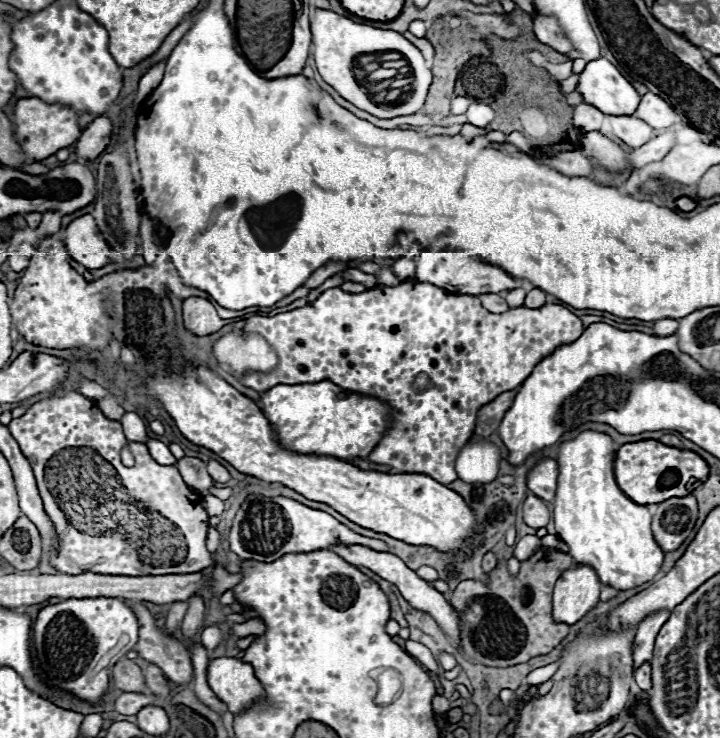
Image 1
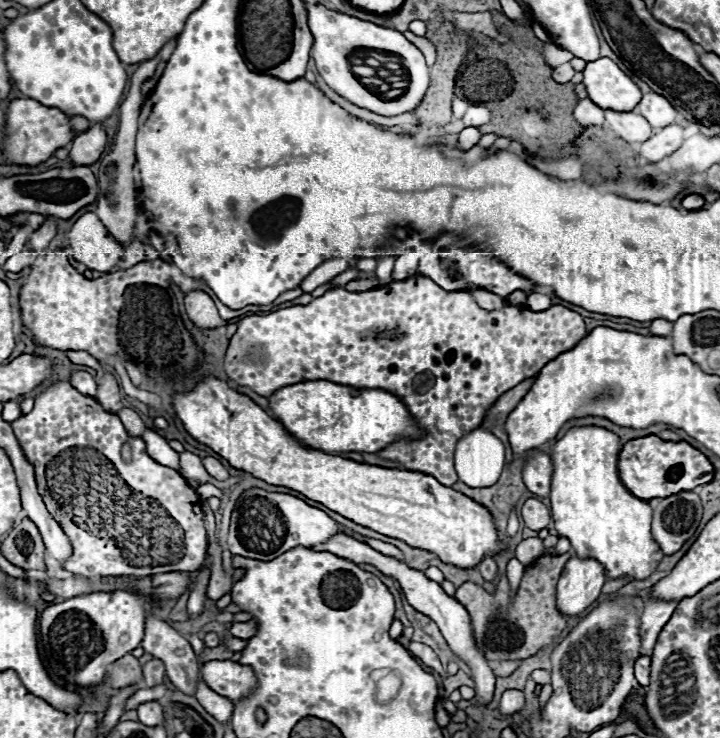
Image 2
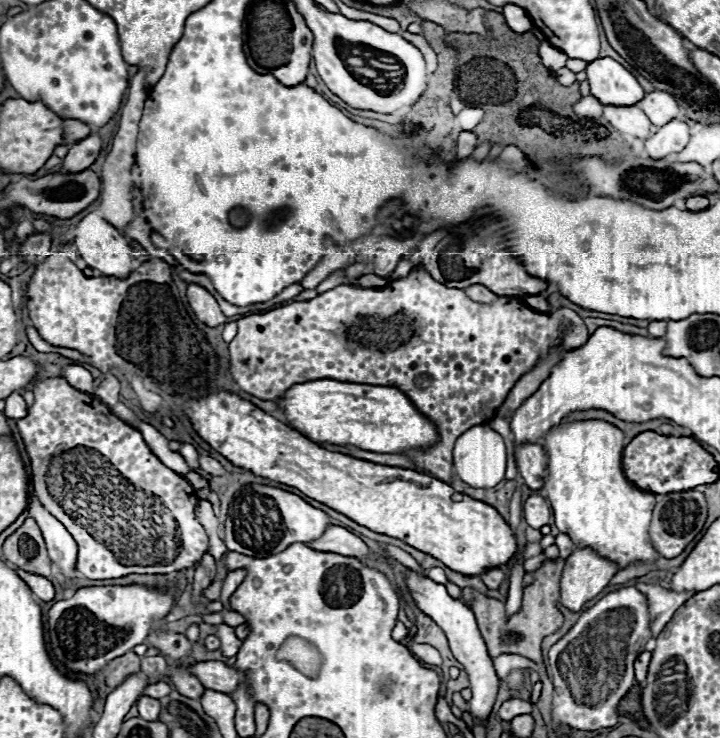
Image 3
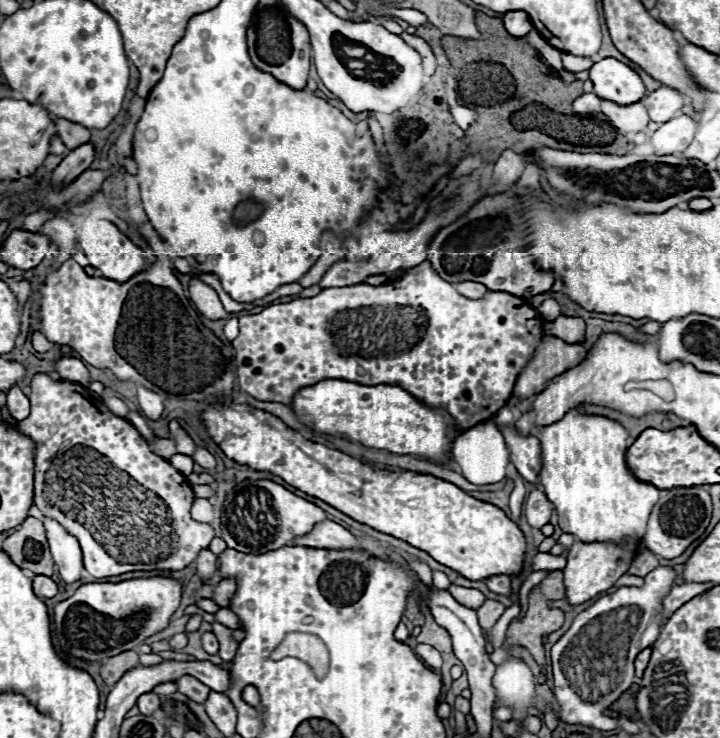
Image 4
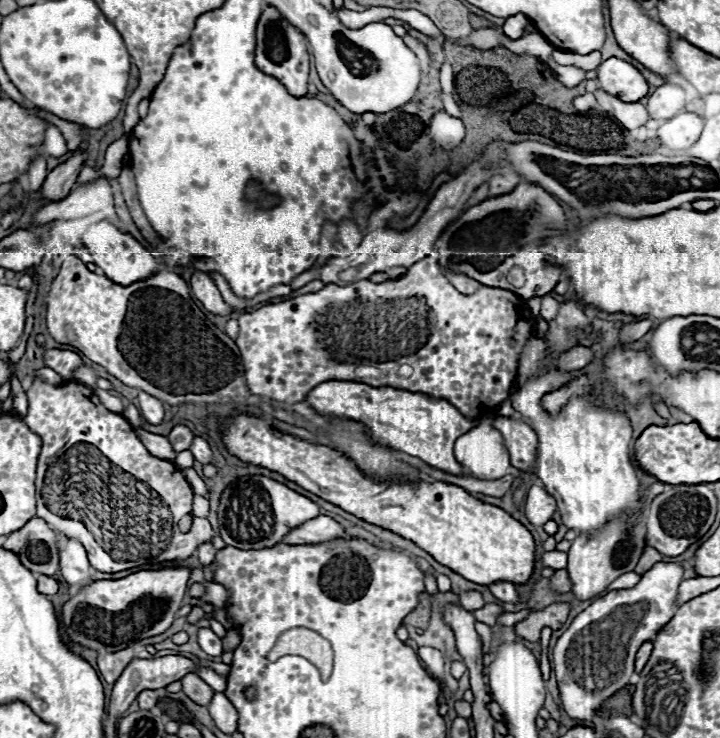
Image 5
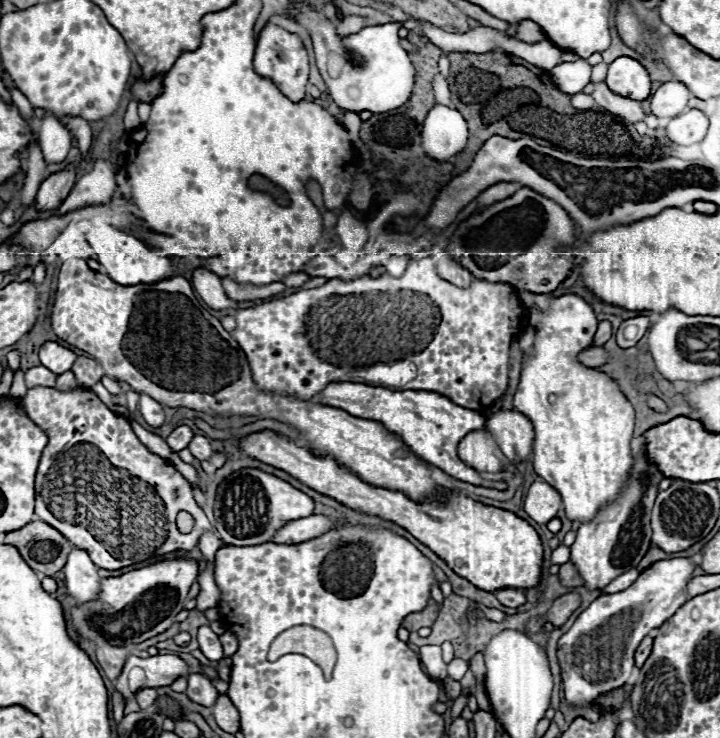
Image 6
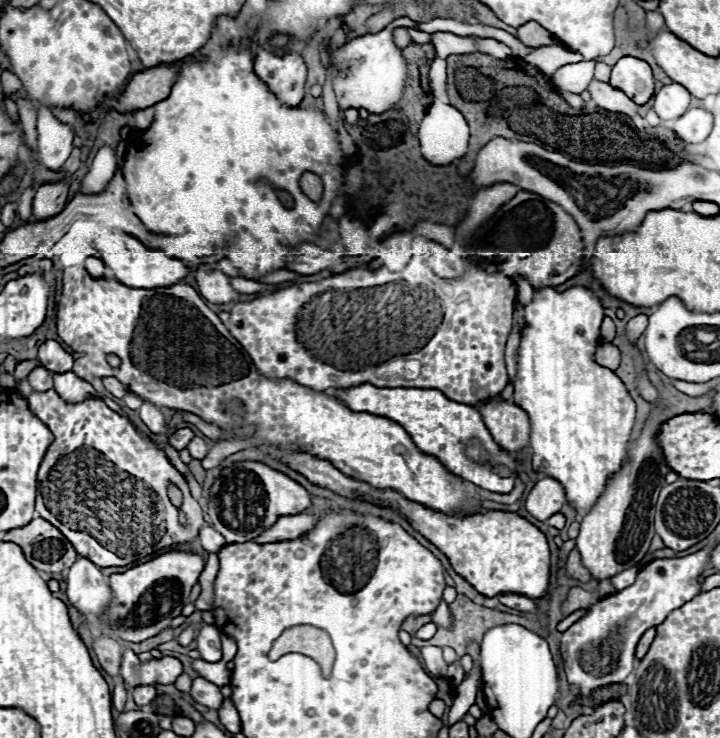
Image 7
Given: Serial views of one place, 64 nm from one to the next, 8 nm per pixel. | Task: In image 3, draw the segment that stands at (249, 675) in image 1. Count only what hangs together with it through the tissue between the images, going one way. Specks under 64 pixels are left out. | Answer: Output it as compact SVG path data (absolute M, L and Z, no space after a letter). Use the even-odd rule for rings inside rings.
M216 660L196 662L190 666L190 672L204 684L204 688L224 692L224 694L230 694L232 690L236 690L240 680L244 680L244 676L240 676L240 672L226 666L224 662L216 662Z

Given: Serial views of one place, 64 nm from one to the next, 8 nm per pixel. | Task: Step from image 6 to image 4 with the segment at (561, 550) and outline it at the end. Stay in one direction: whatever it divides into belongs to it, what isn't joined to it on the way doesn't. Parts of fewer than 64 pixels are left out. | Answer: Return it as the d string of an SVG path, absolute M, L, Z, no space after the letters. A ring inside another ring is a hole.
M537 553L531 560L530 569L539 570L562 570L566 566L566 558L562 555L555 556L550 553Z

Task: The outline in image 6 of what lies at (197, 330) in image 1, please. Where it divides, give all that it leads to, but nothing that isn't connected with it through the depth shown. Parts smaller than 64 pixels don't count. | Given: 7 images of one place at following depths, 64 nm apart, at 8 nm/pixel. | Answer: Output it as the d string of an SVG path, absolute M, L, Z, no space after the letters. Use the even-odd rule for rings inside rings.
M196 268L194 270L194 278L192 278L192 286L196 290L196 294L214 310L224 310L224 308L236 308L238 302L230 300L226 296L226 290L222 286L222 280L218 274L210 272L208 268Z

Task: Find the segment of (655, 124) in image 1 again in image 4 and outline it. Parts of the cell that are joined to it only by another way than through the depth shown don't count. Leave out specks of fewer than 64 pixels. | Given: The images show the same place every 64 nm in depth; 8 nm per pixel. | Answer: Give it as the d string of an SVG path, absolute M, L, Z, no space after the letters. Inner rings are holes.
M660 86L658 90L654 90L652 94L648 94L642 104L648 108L648 114L654 122L662 124L668 122L670 118L674 118L682 106L684 106L684 96L670 88L670 86Z

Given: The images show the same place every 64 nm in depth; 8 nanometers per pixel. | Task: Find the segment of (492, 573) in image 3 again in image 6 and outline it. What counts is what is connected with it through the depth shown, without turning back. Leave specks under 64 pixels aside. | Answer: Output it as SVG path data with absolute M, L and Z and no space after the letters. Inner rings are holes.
M502 588L502 590L496 590L494 594L496 594L496 598L498 598L504 606L510 606L510 608L518 608L518 606L524 606L524 604L526 604L526 596L524 596L520 590Z

